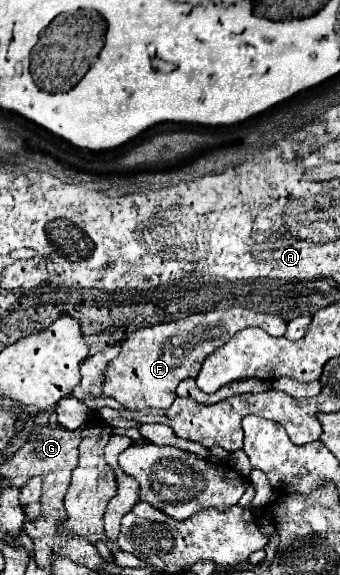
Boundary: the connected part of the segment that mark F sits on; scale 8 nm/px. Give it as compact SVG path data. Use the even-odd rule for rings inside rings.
M228 308L208 314L192 314L184 320L166 322L150 328L142 328L122 340L122 352L108 364L104 394L114 398L126 410L144 408L167 409L176 398L176 386L184 378L196 378L204 358L218 346L228 342L236 332L248 326L258 326L270 336L284 336L286 320L274 314L260 314L248 308Z

